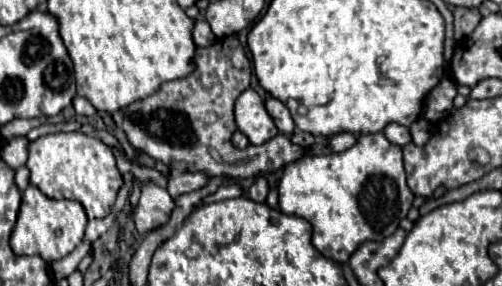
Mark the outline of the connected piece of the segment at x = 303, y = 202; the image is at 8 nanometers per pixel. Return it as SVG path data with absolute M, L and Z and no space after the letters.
M381 132L359 136L357 144L349 150L323 156L305 156L297 162L291 162L285 166L283 176L279 180L279 210L311 222L313 246L325 258L333 258L335 262L347 262L349 256L365 240L383 240L391 236L399 228L399 222L407 216L411 202L413 194L405 182L403 150L401 146L391 144Z

